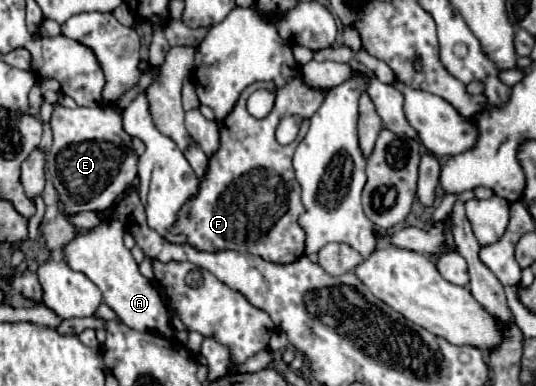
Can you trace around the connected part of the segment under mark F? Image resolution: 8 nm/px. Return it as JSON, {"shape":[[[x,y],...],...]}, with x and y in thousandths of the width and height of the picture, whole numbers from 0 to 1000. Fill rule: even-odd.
{"shape":[[[550,202],[539,223],[528,228],[513,228],[509,212],[476,212],[461,223],[438,280],[416,311],[412,378],[390,415],[390,440],[375,472],[371,503],[353,518],[334,549],[323,601],[345,606],[353,632],[379,653],[479,653],[479,663],[513,684],[539,684],[562,668],[569,653],[569,601],[558,585],[554,565],[565,549],[565,528],[543,409],[550,394],[547,378],[569,352],[576,332],[576,306],[599,275],[603,254],[606,238],[591,238],[569,223],[565,202]],[[487,228],[513,238],[513,275],[491,311],[476,311],[461,290],[457,264],[465,244]],[[550,295],[569,306],[550,373],[517,373],[513,337],[524,306]]]}

